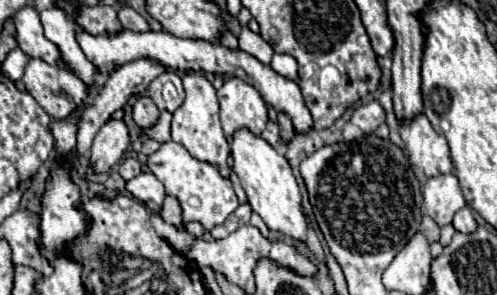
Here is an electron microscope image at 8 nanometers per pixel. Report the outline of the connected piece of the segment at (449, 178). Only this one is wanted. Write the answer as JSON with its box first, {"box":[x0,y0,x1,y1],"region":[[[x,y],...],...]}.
{"box":[424,174,466,228],"region":[[[440,174],[428,178],[424,184],[424,212],[442,228],[452,224],[454,214],[466,206],[458,178],[454,174]]]}

